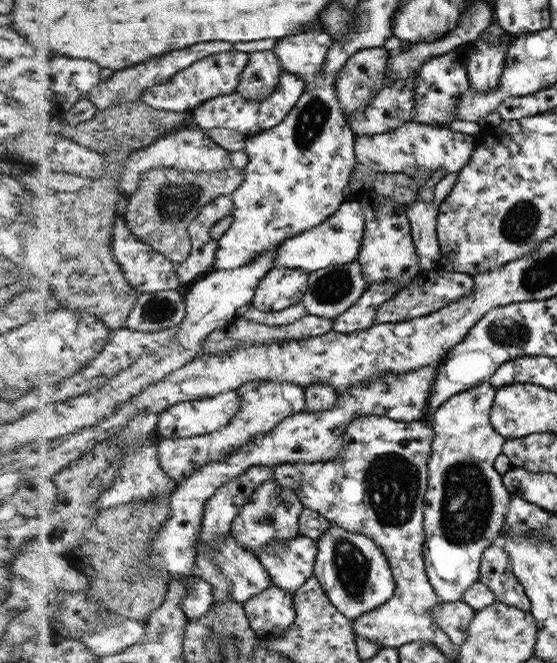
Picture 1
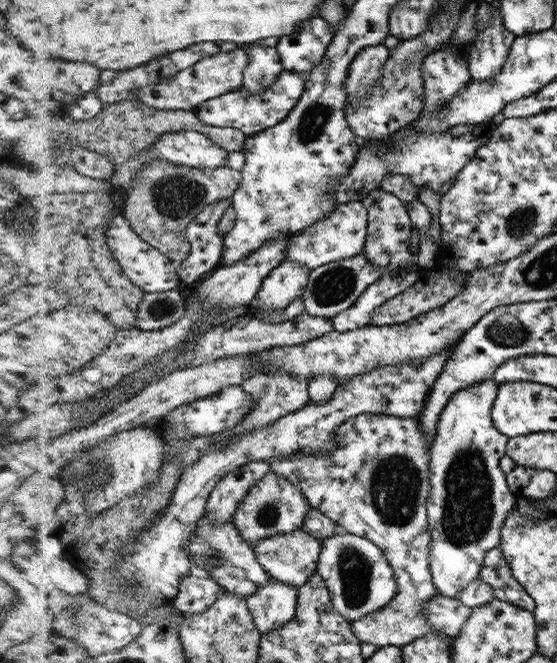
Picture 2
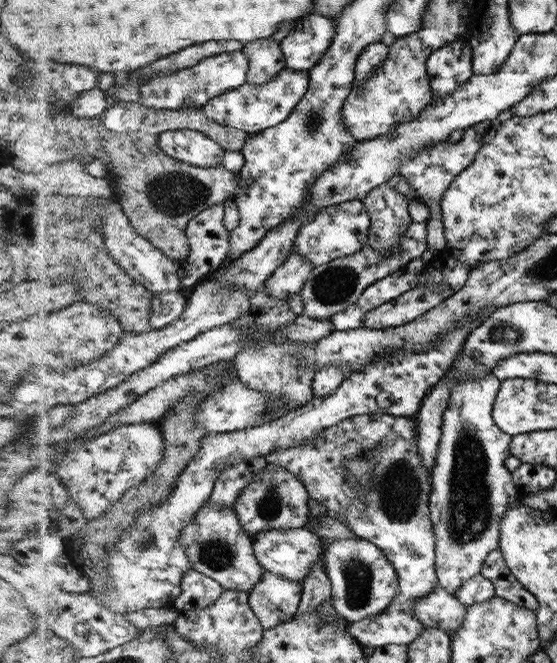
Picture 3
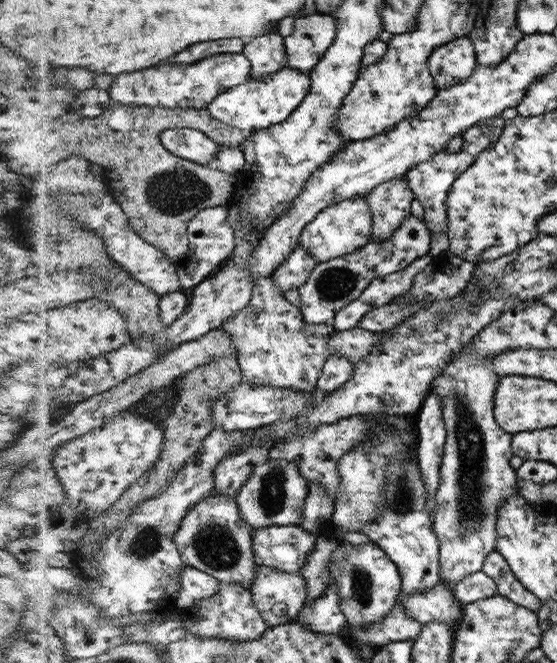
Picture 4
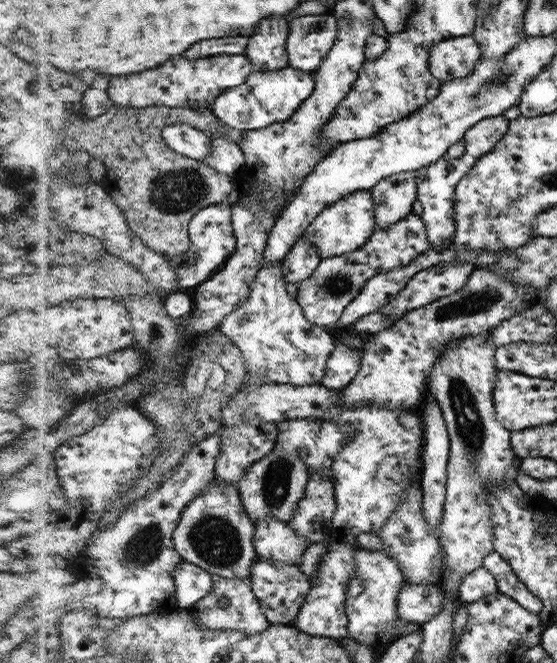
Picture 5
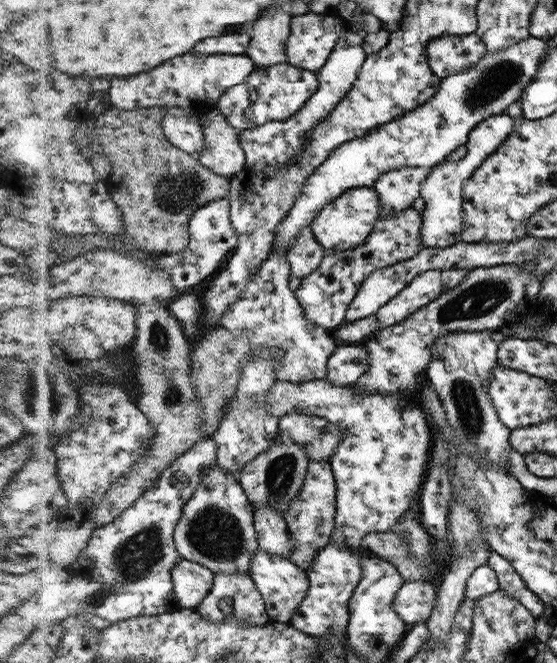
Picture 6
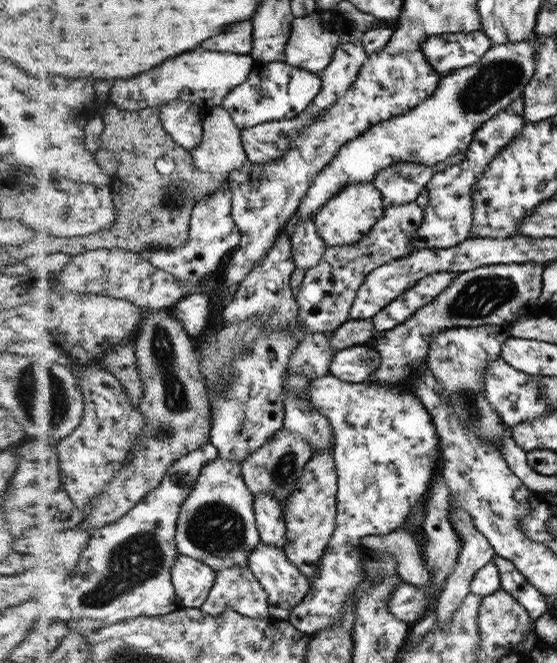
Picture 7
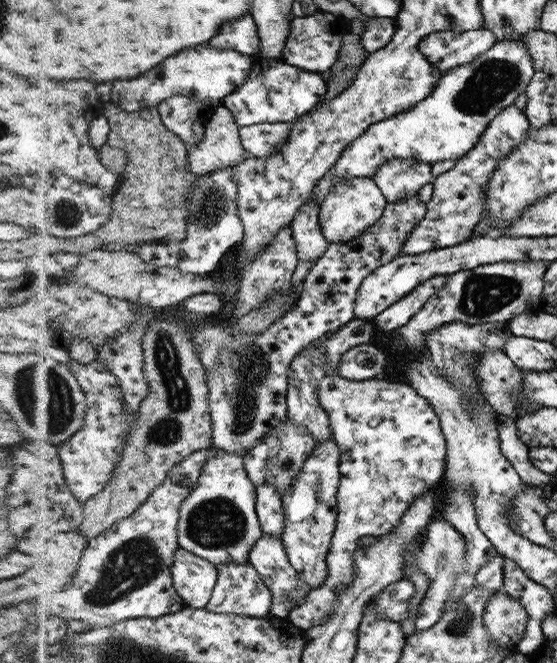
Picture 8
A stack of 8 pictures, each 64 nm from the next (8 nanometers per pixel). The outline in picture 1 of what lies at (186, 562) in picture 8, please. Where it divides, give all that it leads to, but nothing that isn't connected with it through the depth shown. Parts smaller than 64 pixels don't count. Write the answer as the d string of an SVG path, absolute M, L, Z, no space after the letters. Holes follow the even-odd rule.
M204 578L190 580L188 583L188 596L182 601L182 608L185 608L189 618L198 620L206 616L212 606L216 604L216 594L214 593L214 585Z

